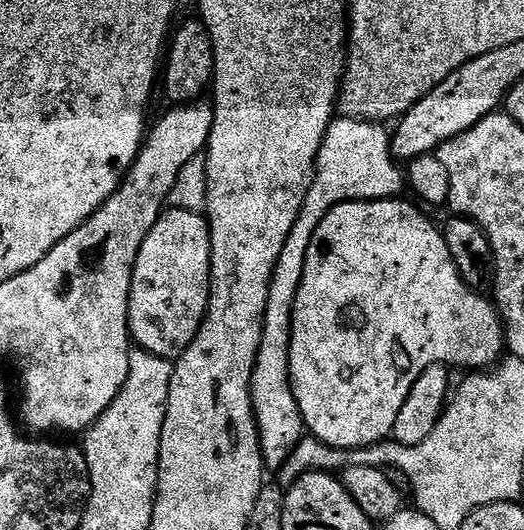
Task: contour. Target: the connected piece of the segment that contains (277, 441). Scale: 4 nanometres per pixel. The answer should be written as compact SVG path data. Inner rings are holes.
M342 116L329 124L316 158L316 173L307 194L307 202L303 202L303 210L299 210L299 218L295 218L291 234L287 234L283 254L279 254L267 298L265 333L253 371L253 413L257 419L261 457L266 469L281 468L283 462L291 458L291 450L295 450L307 432L299 402L295 402L289 381L289 343L293 333L293 307L299 294L299 282L303 282L303 266L307 262L307 246L311 246L311 238L315 230L319 230L319 222L327 218L335 206L346 204L348 200L392 200L404 193L401 191L406 191L406 173L397 168L399 166L392 154L391 136L388 129L384 128L382 123L376 121Z

